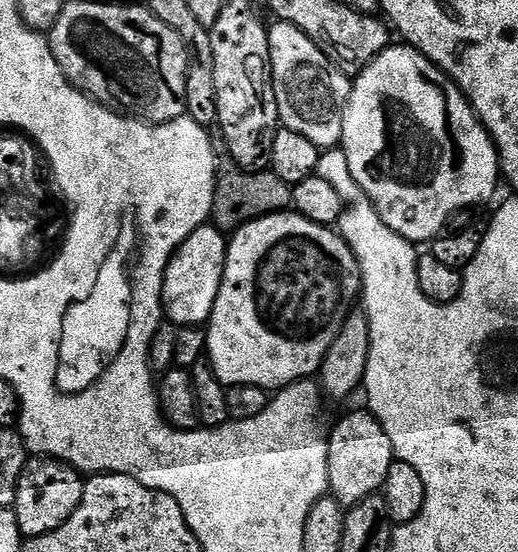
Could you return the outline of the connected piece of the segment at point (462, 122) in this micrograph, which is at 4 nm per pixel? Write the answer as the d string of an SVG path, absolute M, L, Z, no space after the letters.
M392 43L381 50L369 64L363 66L354 78L351 86L351 94L347 100L347 106L343 109L343 140L341 148L345 159L349 159L349 171L353 179L365 191L368 201L375 206L375 210L381 215L381 219L397 235L412 243L430 243L444 232L443 224L450 213L458 209L467 209L470 205L479 205L487 201L495 193L495 188L501 185L501 170L499 167L499 152L494 139L489 131L479 122L479 116L471 108L471 103L463 92L446 77L436 65L421 51L417 51L412 45L406 43Z

